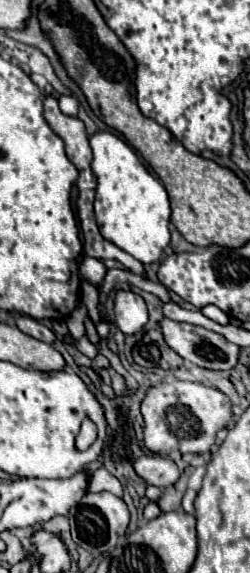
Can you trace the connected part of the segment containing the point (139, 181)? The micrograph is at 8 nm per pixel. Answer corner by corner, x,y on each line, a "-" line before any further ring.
98,131
90,135
94,153
92,171
98,179
94,211
104,239
124,249
142,263
154,263
170,243
170,203
164,185
140,163
136,153
114,133

